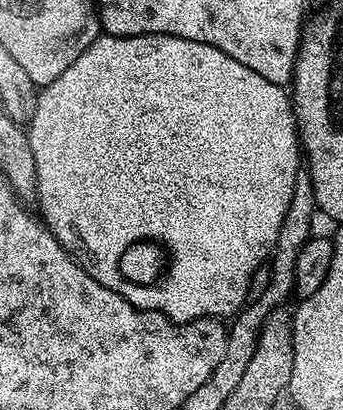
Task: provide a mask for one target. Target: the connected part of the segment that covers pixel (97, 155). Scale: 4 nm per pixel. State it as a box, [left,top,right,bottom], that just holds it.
[26,32,301,323]

